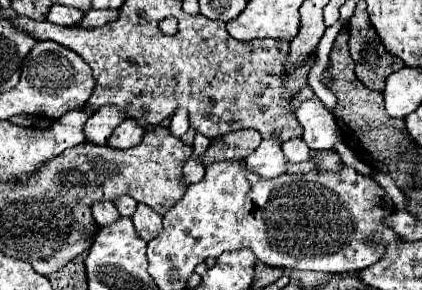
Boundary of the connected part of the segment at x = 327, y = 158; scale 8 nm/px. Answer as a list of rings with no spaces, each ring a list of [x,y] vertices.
[[[329,150],[329,152],[317,152],[315,154],[315,162],[317,162],[317,168],[315,172],[339,172],[341,170],[341,158],[337,152]]]

